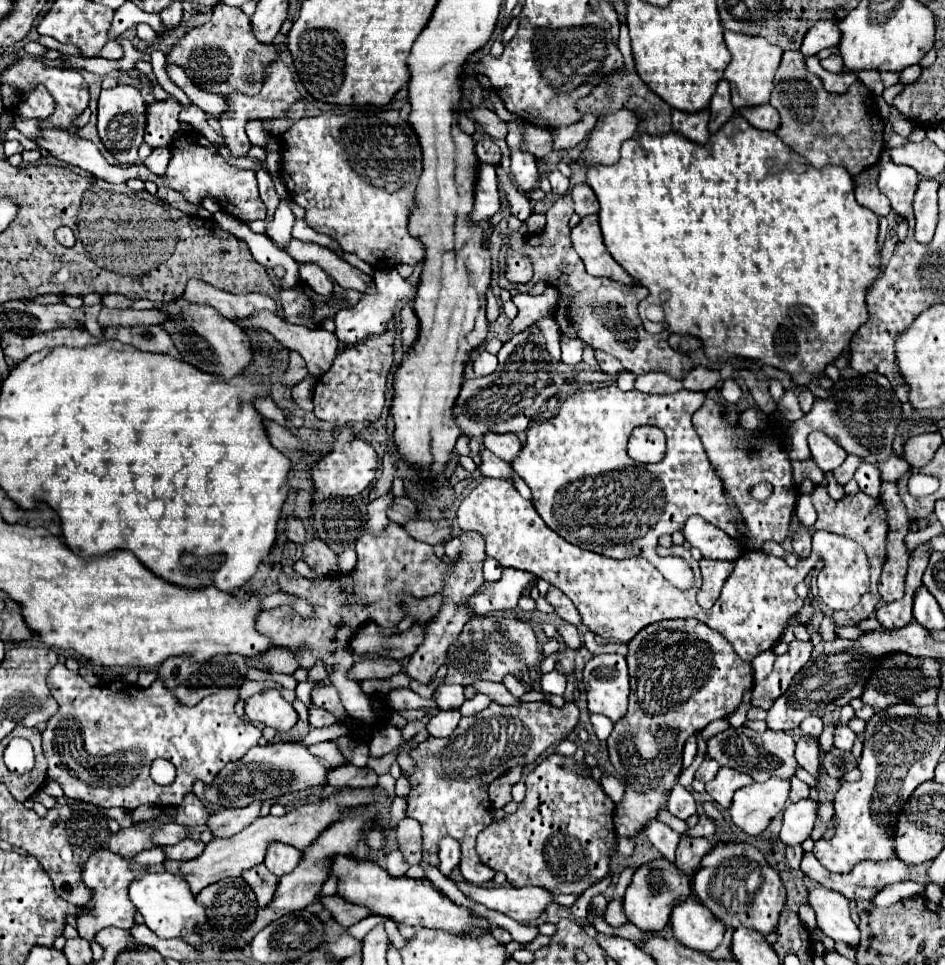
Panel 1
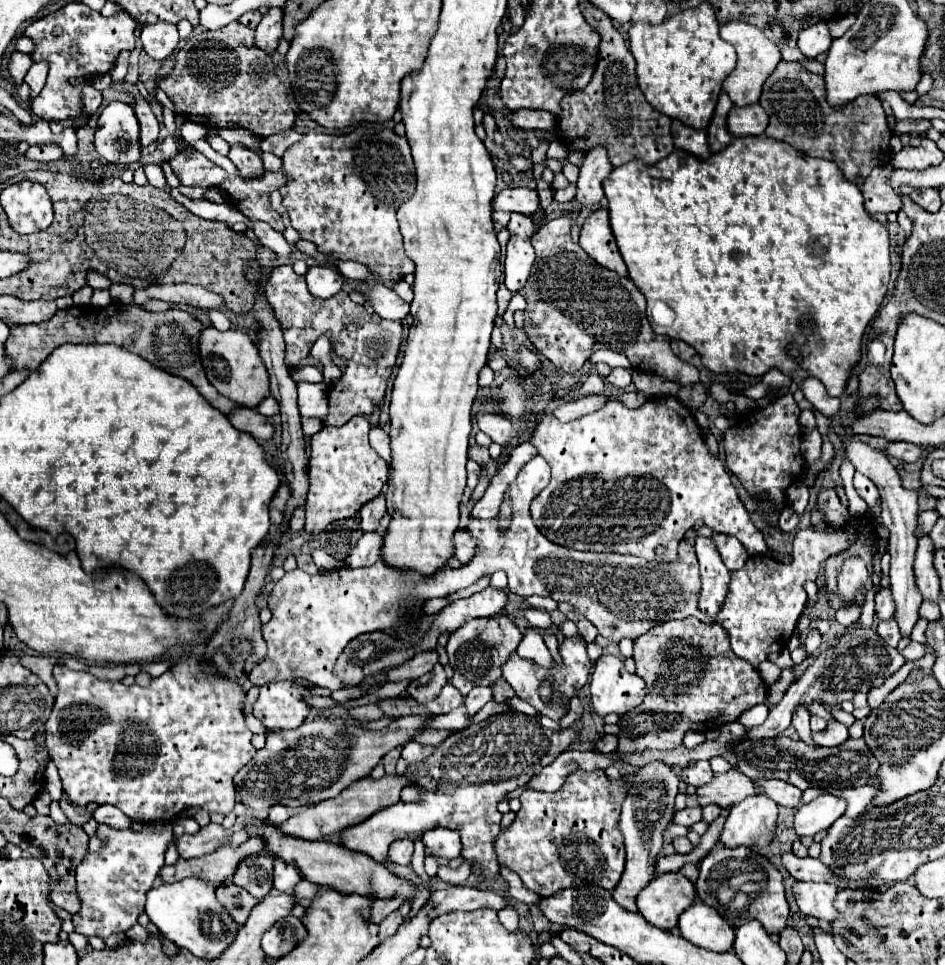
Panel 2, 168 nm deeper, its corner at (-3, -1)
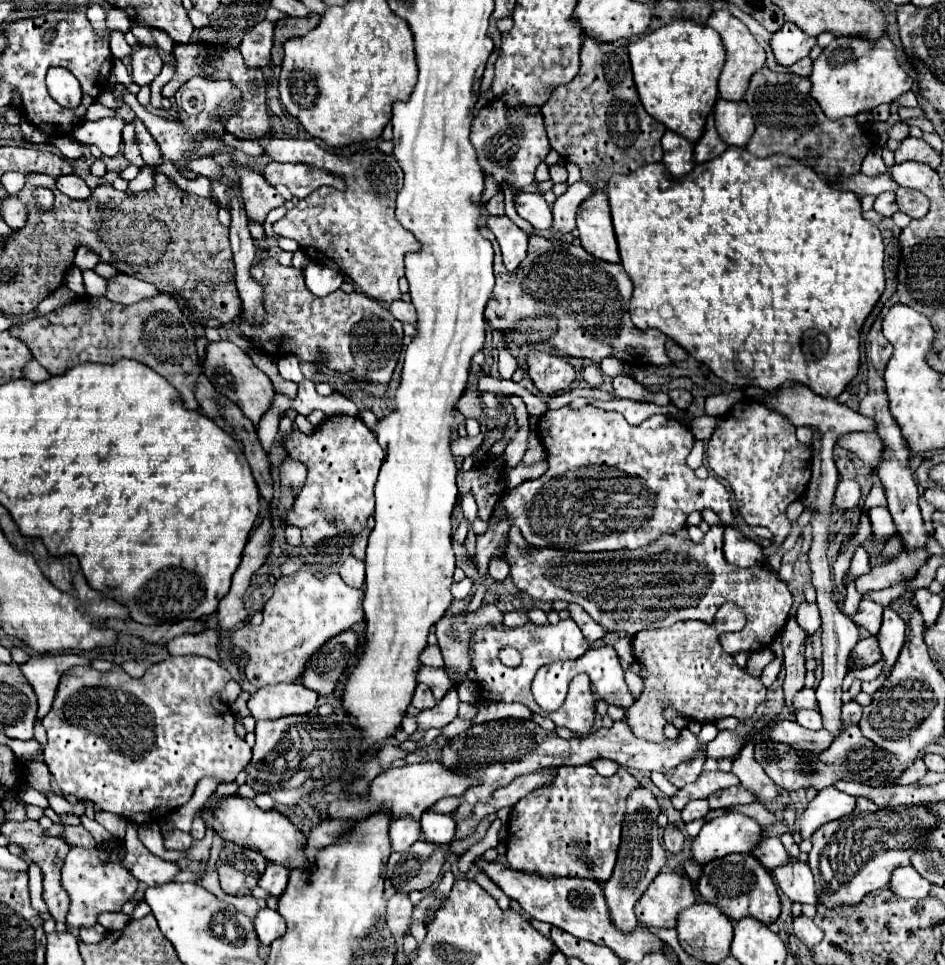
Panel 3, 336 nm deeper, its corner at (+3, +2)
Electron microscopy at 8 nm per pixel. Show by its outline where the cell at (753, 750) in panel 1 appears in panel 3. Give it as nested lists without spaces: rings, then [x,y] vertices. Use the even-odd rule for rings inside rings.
[[[850,725],[836,737],[830,745],[820,755],[814,753],[800,753],[794,751],[792,747],[786,747],[782,743],[772,743],[772,741],[758,741],[756,743],[756,761],[762,765],[762,769],[770,775],[770,779],[786,789],[786,791],[798,791],[802,787],[814,787],[814,789],[824,789],[828,785],[834,785],[838,779],[848,779],[848,781],[858,781],[870,787],[882,787],[882,785],[892,785],[900,775],[902,767],[896,755],[876,747],[870,739],[866,739],[856,725]]]

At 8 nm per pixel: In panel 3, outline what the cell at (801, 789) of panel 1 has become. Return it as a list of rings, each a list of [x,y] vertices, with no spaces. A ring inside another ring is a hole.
[[[748,741],[742,749],[740,755],[736,755],[736,759],[732,761],[732,773],[738,775],[740,783],[748,789],[752,789],[758,797],[758,801],[772,801],[778,797],[778,787],[776,783],[772,783],[772,779],[764,773],[764,769],[754,761],[746,757],[746,749],[754,749],[754,743]]]

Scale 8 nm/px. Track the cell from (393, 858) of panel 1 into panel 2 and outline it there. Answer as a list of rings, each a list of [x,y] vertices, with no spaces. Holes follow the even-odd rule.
[[[398,840],[398,842],[394,842],[394,846],[390,846],[388,858],[390,858],[392,862],[396,862],[396,864],[410,866],[412,852],[414,852],[414,844],[412,844],[412,840]]]

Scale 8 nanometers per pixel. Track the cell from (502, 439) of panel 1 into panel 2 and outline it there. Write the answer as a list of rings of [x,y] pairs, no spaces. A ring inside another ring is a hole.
[[[480,412],[476,416],[476,422],[478,422],[478,428],[484,434],[488,434],[492,438],[492,442],[496,442],[500,446],[508,446],[512,442],[512,438],[516,436],[512,422],[508,418],[504,418],[504,416]]]

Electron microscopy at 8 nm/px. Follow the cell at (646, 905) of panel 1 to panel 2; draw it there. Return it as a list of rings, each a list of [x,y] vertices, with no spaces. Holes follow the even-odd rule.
[[[680,872],[660,874],[648,882],[638,894],[638,912],[656,928],[670,930],[678,924],[678,916],[696,900],[694,884]]]

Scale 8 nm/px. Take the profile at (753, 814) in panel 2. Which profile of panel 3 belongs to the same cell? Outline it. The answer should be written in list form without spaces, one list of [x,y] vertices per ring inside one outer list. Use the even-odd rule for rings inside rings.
[[[728,813],[708,821],[702,831],[692,839],[690,857],[698,865],[730,853],[750,853],[762,839],[760,825],[744,813]]]

